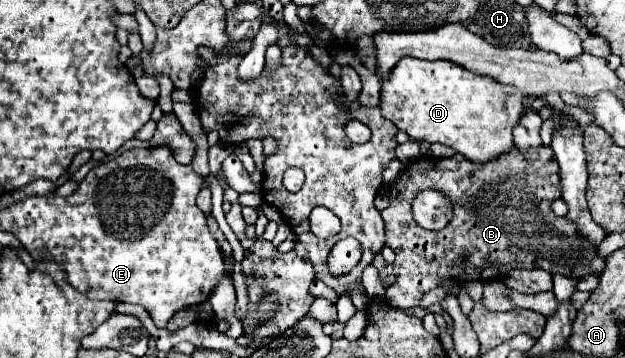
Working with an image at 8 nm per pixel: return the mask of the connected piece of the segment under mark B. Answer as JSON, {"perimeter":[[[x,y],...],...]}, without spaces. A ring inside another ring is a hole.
{"perimeter":[[[513,147],[505,155],[499,155],[497,159],[491,159],[487,163],[467,161],[459,153],[449,159],[413,161],[391,185],[391,205],[381,213],[385,221],[387,247],[391,247],[397,255],[393,263],[393,273],[397,281],[385,293],[387,303],[401,309],[417,307],[421,297],[427,291],[439,287],[445,279],[455,279],[459,283],[467,283],[473,279],[491,281],[503,279],[503,275],[507,275],[511,269],[543,269],[551,275],[561,273],[565,277],[577,279],[587,275],[601,275],[601,269],[605,269],[605,257],[597,253],[595,245],[589,245],[589,241],[581,239],[581,233],[577,233],[577,225],[573,225],[573,221],[565,221],[565,217],[557,217],[553,213],[551,203],[555,199],[561,199],[561,181],[551,147],[529,149],[529,153],[521,153],[521,149]],[[423,189],[439,189],[453,203],[455,217],[441,231],[421,229],[413,221],[411,203],[413,197]]]}

